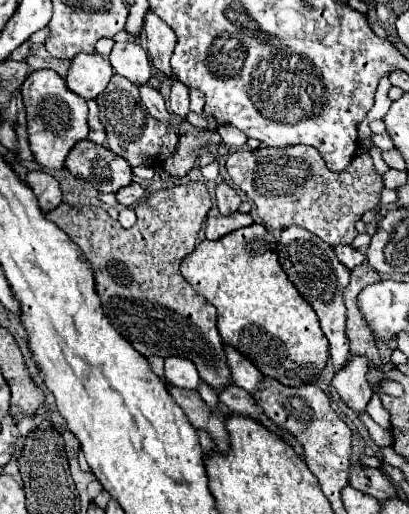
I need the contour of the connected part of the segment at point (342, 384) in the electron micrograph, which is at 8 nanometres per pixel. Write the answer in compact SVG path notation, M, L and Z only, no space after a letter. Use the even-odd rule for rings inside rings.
M352 356L350 364L342 368L342 372L336 372L332 378L332 386L338 392L340 400L354 414L366 412L366 406L372 398L372 388L366 380L366 372L368 372L368 358Z

